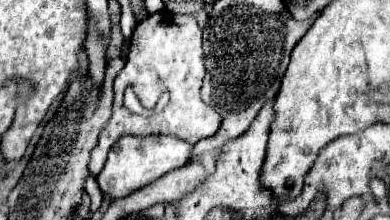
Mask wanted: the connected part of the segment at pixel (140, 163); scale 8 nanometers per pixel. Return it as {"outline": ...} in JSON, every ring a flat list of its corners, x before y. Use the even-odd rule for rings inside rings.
{"outline":[[122,136,110,150,104,170,96,176,96,182,104,194,108,194,112,200,118,200,122,196,132,194,134,190,158,180,160,176,182,168,190,160,192,146,188,142,182,142,174,136]]}

